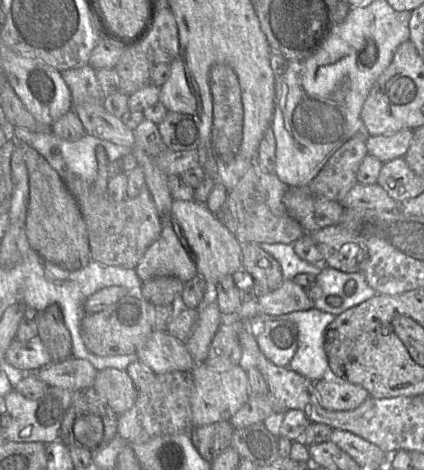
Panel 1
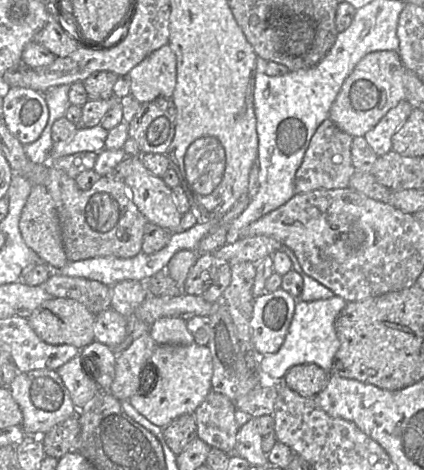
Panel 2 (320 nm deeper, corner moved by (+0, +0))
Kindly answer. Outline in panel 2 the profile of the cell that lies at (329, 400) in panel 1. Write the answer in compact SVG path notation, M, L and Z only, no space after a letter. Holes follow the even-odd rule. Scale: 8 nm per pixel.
M298 364L288 369L283 382L303 397L317 396L328 384L330 373L316 364Z

